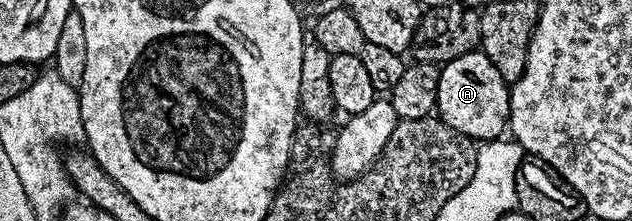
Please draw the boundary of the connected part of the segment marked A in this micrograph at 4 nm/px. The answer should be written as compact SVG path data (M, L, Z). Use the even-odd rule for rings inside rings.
M474 51L444 62L440 71L435 110L439 120L478 143L498 140L509 123L510 86L503 75L499 75L495 63L491 63L485 53Z

